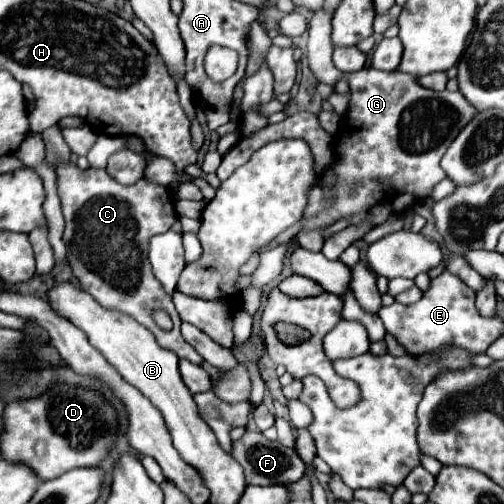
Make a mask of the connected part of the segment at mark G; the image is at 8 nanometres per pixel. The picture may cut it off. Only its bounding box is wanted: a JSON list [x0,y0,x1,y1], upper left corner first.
[303,7,479,229]

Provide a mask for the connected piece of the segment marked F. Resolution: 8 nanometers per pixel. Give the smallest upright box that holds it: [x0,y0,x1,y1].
[233,431,305,485]

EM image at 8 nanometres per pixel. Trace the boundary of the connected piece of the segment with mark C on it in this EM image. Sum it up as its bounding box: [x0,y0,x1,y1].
[57,161,203,363]

